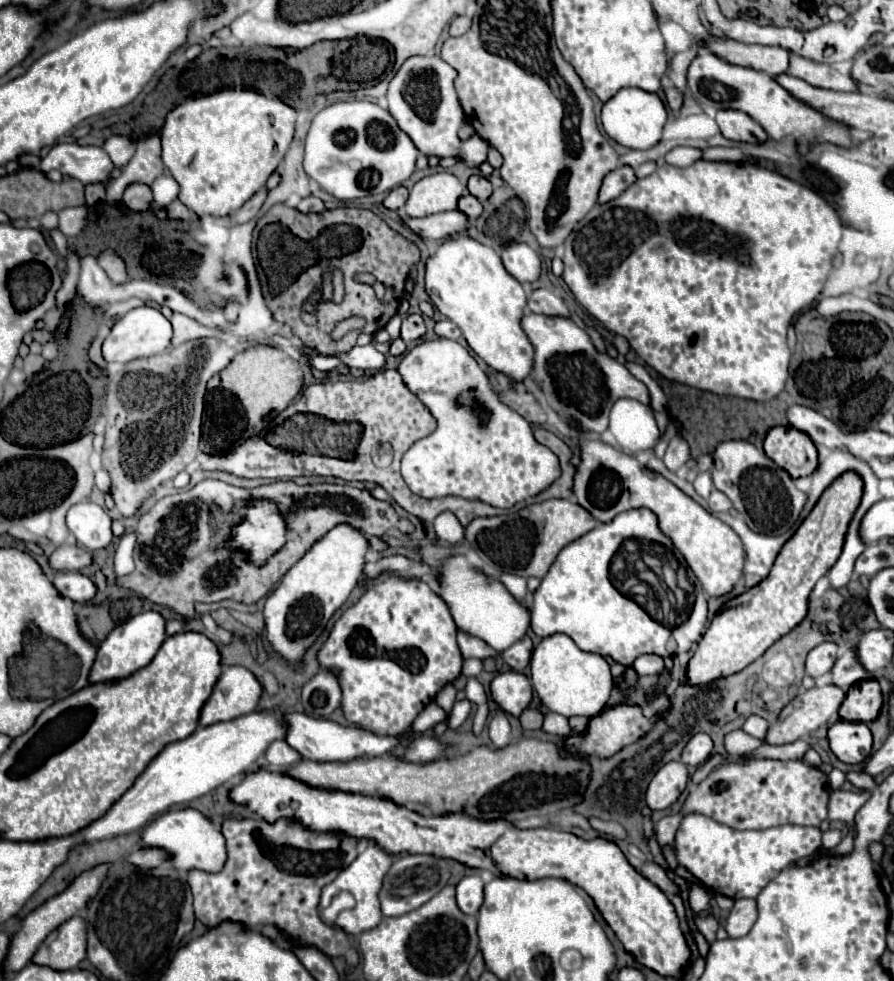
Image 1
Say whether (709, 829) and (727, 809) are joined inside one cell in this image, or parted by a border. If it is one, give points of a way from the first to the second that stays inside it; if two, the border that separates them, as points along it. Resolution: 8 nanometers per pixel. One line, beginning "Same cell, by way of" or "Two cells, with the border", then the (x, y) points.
Two cells, with the border (675, 849), (678, 828), (681, 826), (682, 820), (690, 814), (701, 814), (702, 816), (713, 818), (716, 822), (730, 826), (734, 830), (761, 830)

